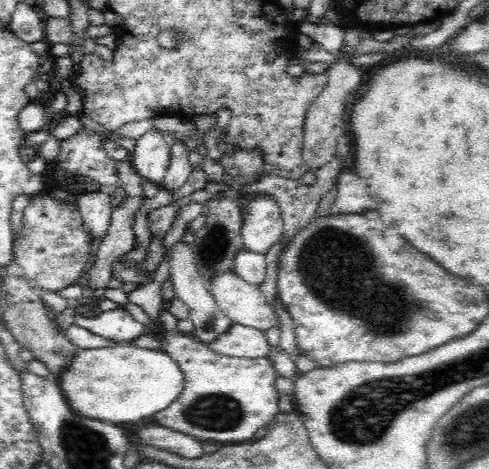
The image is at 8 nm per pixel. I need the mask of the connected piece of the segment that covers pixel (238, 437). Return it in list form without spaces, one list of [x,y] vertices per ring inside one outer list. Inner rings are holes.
[[[169,311],[161,312],[161,351],[176,361],[184,373],[180,396],[168,408],[155,412],[152,424],[186,434],[200,442],[218,445],[254,440],[259,429],[276,418],[281,396],[274,382],[278,375],[268,358],[234,358],[210,349],[206,343],[192,340],[178,330],[178,320]]]

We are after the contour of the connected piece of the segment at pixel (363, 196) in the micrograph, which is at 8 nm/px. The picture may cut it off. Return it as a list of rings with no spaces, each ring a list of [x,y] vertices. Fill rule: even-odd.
[[[341,172],[339,174],[336,180],[336,195],[333,206],[335,212],[346,214],[376,210],[376,202],[370,198],[366,182],[352,172]]]

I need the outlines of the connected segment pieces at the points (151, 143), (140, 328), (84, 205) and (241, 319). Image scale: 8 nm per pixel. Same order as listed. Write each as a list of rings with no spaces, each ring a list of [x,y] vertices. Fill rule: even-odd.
[[[150,129],[137,138],[129,161],[143,179],[162,184],[170,162],[170,147],[159,130]]]
[[[126,309],[97,312],[91,316],[78,313],[75,324],[104,339],[124,344],[143,338],[148,332],[148,328],[134,320]]]
[[[84,191],[76,196],[78,210],[84,225],[90,229],[90,240],[94,248],[99,245],[97,238],[104,236],[110,226],[111,214],[114,210],[112,195],[102,191]]]
[[[222,272],[210,280],[210,291],[217,306],[222,310],[233,324],[242,324],[249,328],[256,328],[262,332],[280,324],[280,318],[274,308],[268,303],[266,297],[258,286],[250,284],[236,272]]]

